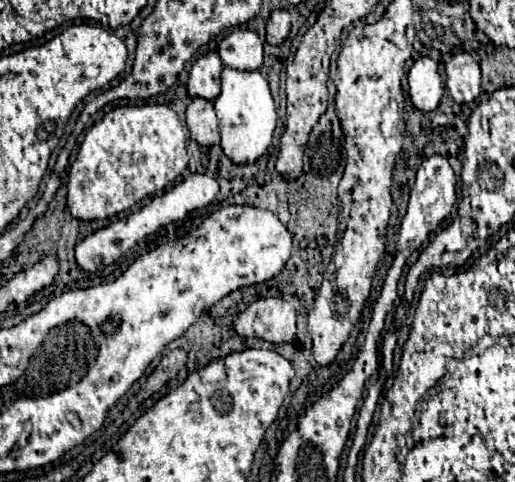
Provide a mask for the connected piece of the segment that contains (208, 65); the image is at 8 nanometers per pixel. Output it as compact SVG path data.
M215 50L199 56L189 72L189 82L187 82L189 96L215 100L221 92L221 70L223 64Z

